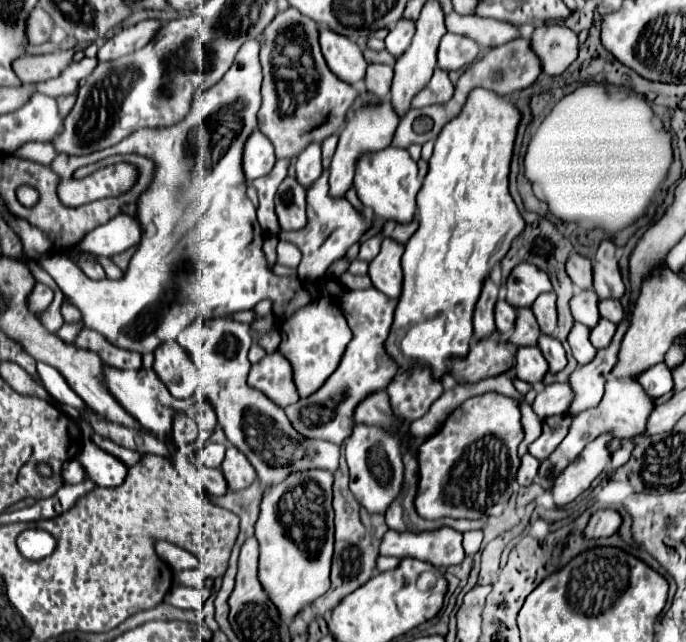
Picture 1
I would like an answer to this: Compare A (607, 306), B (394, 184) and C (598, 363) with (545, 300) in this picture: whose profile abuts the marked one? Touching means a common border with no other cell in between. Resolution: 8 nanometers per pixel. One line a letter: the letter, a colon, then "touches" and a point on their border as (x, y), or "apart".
A: apart
B: apart
C: apart

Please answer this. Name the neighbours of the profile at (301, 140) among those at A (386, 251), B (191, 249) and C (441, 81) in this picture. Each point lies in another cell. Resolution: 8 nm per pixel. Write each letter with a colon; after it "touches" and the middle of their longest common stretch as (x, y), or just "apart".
A: apart
B: touches (261, 82)
C: apart

